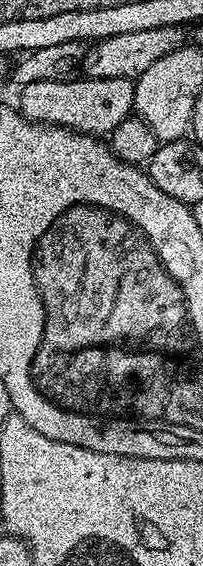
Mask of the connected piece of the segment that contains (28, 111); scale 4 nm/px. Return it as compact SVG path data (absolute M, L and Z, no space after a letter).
M65 77L50 81L34 81L20 87L18 110L31 123L48 123L52 127L68 127L81 135L107 136L122 120L133 114L136 84L122 77Z

